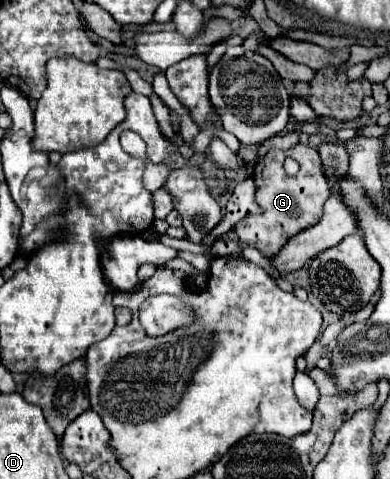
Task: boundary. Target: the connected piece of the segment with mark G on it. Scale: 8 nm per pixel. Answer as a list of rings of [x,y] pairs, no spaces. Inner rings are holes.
[[[296,144],[290,150],[270,150],[254,166],[254,182],[256,182],[256,202],[260,204],[262,214],[242,218],[234,226],[234,230],[242,242],[258,248],[262,256],[274,258],[292,236],[314,226],[320,220],[324,200],[330,196],[330,184],[328,178],[324,176],[318,150],[302,144]],[[286,158],[294,158],[300,164],[300,172],[296,176],[286,176],[282,166]]]

